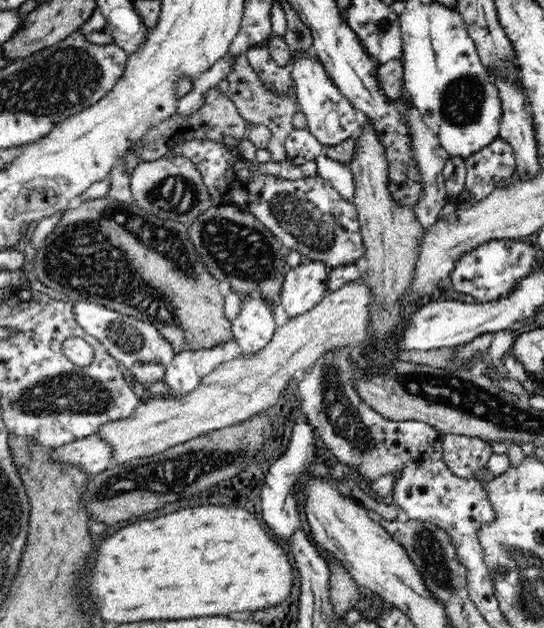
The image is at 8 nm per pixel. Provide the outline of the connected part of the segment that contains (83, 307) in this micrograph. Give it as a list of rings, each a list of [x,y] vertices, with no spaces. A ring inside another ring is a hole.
[[[86,301],[72,303],[76,319],[84,332],[100,341],[132,379],[142,384],[162,381],[166,366],[172,362],[175,352],[171,342],[160,334],[153,323],[137,320],[133,316],[124,315],[101,304]]]

